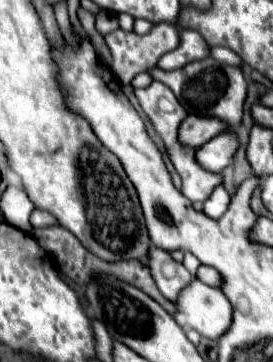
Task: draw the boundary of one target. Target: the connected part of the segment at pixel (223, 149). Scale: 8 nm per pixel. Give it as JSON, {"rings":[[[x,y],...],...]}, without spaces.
{"rings":[[[226,130],[220,136],[214,136],[206,144],[202,144],[202,148],[196,150],[196,160],[202,168],[208,168],[208,172],[222,172],[226,166],[230,166],[236,148],[236,134]]]}

